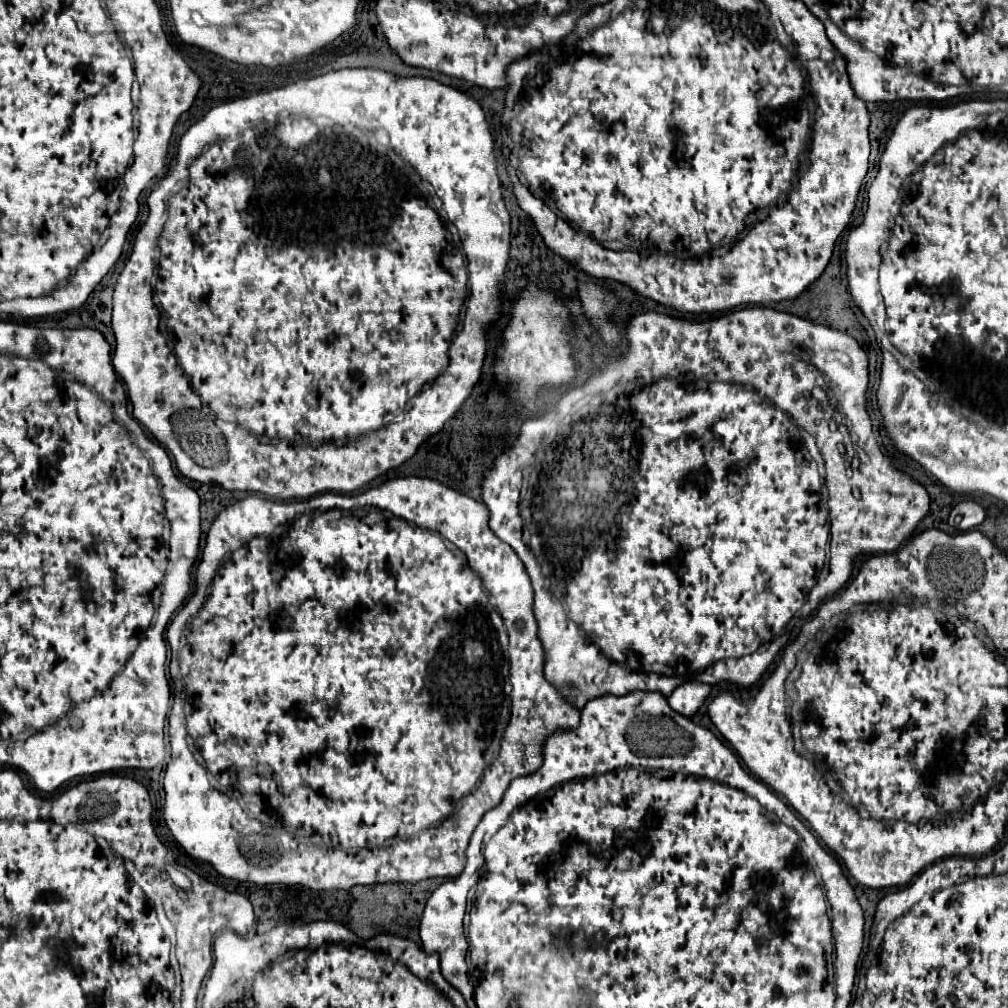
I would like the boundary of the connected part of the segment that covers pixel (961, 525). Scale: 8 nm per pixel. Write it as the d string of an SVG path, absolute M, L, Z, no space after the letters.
M971 500L959 502L949 514L949 526L959 532L973 530L983 520L985 520L985 510L977 502L971 502Z

